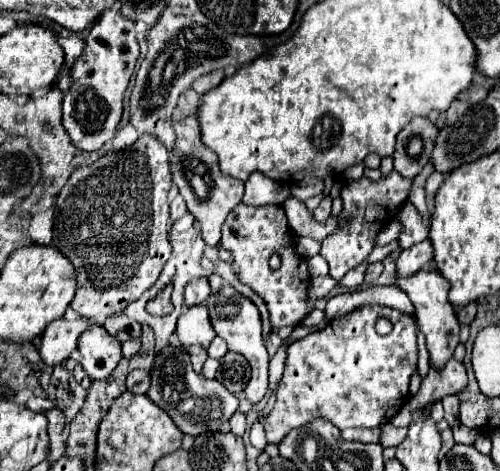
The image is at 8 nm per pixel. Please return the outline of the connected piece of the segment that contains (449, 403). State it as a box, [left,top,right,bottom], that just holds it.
[441,396,459,428]

